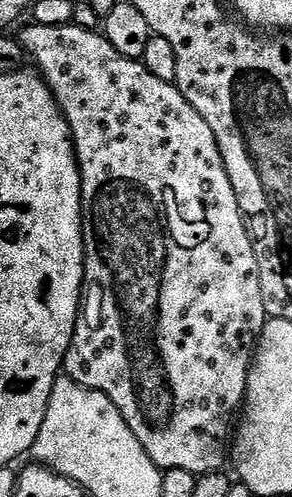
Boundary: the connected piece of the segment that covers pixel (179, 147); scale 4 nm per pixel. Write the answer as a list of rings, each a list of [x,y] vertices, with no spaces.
[[[28,23],[23,29],[23,34],[18,34],[17,39],[23,45],[24,54],[30,60],[31,57],[35,60],[36,66],[34,65],[34,68],[38,70],[43,80],[47,82],[48,87],[51,89],[51,94],[55,97],[55,102],[61,107],[61,111],[71,128],[71,139],[75,143],[75,157],[79,161],[79,170],[83,175],[83,204],[90,225],[90,227],[83,230],[83,250],[85,251],[83,299],[79,307],[79,318],[73,331],[71,346],[63,360],[62,372],[66,376],[72,377],[77,383],[104,393],[115,404],[117,411],[121,411],[125,423],[129,423],[129,431],[133,431],[133,435],[137,435],[141,447],[145,447],[149,459],[153,459],[153,463],[161,471],[164,469],[176,469],[177,471],[189,471],[196,475],[200,473],[218,473],[224,468],[223,464],[226,461],[228,464],[229,461],[229,446],[233,441],[233,421],[231,425],[230,417],[234,413],[238,414],[243,408],[243,398],[247,395],[247,372],[251,369],[253,350],[269,318],[265,311],[265,299],[261,295],[261,279],[259,278],[259,264],[257,263],[255,248],[251,242],[251,237],[247,234],[247,223],[239,206],[239,197],[233,191],[233,183],[225,171],[225,163],[223,162],[221,151],[217,147],[217,139],[213,135],[209,123],[205,123],[205,119],[201,119],[201,115],[197,115],[197,111],[193,108],[193,103],[189,103],[189,99],[185,99],[185,95],[181,95],[181,91],[174,83],[165,79],[157,79],[157,75],[153,75],[143,66],[142,60],[134,61],[125,55],[121,55],[121,51],[117,51],[117,47],[113,47],[113,43],[109,43],[102,32],[94,29],[86,29],[74,23],[69,25],[36,25]]]

